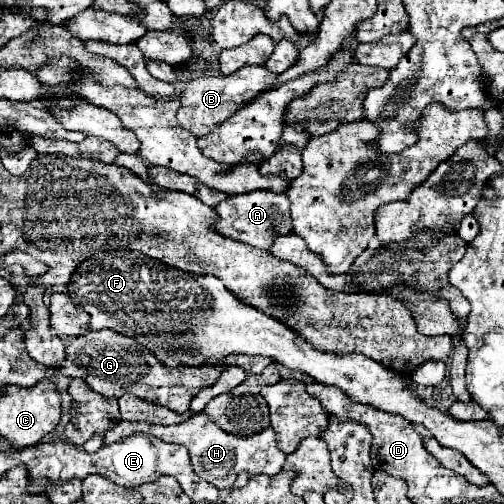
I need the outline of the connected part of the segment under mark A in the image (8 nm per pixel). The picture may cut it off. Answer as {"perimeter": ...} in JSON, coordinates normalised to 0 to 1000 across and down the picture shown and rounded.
{"perimeter":[[[502,377],[474,389],[454,389],[438,409],[427,409],[435,425],[431,456],[438,468],[454,468],[470,480],[494,484],[502,492],[534,492],[542,484],[542,468],[565,468],[581,460],[581,440],[573,429],[573,393],[569,385],[550,385],[538,377]]]}

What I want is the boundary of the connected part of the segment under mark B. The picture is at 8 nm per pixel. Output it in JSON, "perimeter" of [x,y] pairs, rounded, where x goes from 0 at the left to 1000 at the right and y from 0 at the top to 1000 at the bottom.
{"perimeter":[[[482,131],[470,147],[458,151],[395,151],[367,167],[359,187],[359,210],[351,222],[355,246],[375,258],[383,270],[399,274],[415,266],[423,254],[446,246],[478,210],[498,202],[510,187],[542,179],[550,167],[550,151],[534,143],[526,131]]]}

